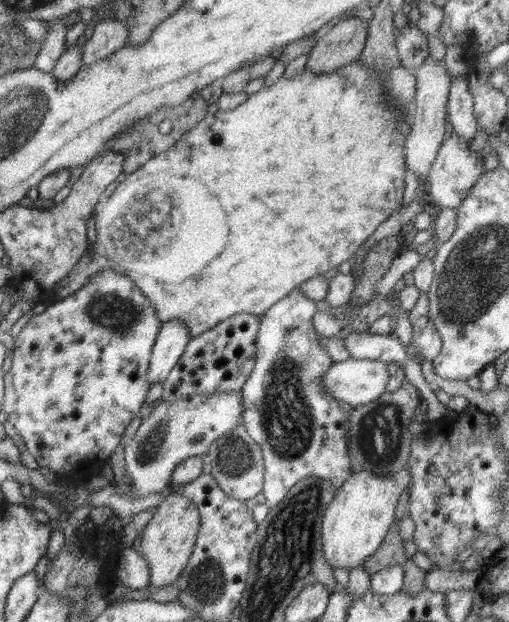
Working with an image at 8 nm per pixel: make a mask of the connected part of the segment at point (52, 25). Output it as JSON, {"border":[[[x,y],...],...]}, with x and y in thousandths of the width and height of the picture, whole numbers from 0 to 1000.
{"border":[[[120,29],[90,32],[92,55],[84,59],[81,80],[75,84],[67,101],[67,108],[86,117],[100,117],[116,92],[128,82],[126,66],[132,45],[120,32]]]}

